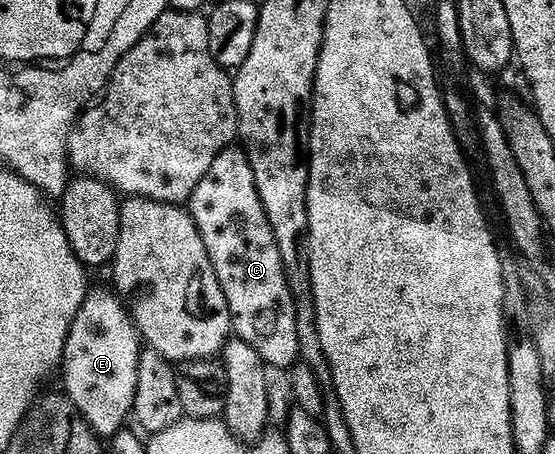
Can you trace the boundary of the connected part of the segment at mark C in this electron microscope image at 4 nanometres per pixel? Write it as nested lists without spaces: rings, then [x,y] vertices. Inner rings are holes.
[[[245,149],[225,150],[214,161],[212,168],[200,180],[196,192],[190,197],[188,213],[204,240],[204,248],[212,260],[212,268],[224,288],[232,319],[232,330],[241,341],[252,344],[265,360],[267,367],[289,371],[299,361],[296,336],[296,308],[288,280],[284,272],[284,260],[280,260],[280,248],[276,248],[276,236],[272,236],[272,224],[264,212],[260,192],[256,192],[256,176],[252,176],[252,164]]]

